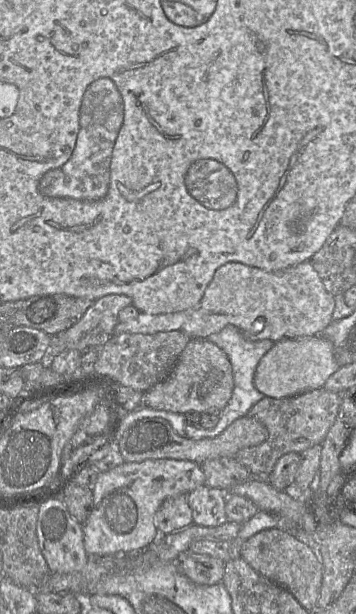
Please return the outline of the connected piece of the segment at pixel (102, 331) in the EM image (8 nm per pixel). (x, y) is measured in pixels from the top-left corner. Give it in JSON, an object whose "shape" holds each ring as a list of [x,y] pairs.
{"shape":[[[123,294],[100,297],[86,310],[82,318],[64,332],[51,336],[51,353],[63,350],[83,351],[89,347],[102,347],[114,334],[121,309],[132,304]]]}

